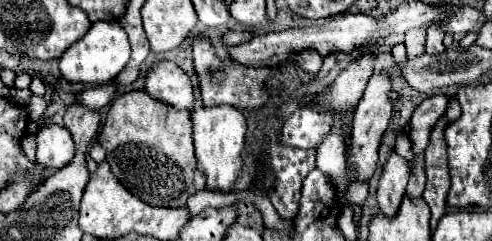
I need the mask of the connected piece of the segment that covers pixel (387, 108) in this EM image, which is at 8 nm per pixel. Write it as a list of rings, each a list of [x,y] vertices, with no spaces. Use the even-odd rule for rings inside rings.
[[[376,72],[372,74],[372,78],[368,80],[366,92],[356,108],[354,114],[354,124],[352,124],[352,148],[348,154],[348,160],[352,162],[354,172],[348,172],[348,180],[368,180],[374,170],[376,170],[376,162],[378,162],[378,148],[382,142],[382,134],[388,128],[390,122],[390,114],[392,114],[392,100],[390,100],[390,92],[392,92],[392,76],[388,72]]]

